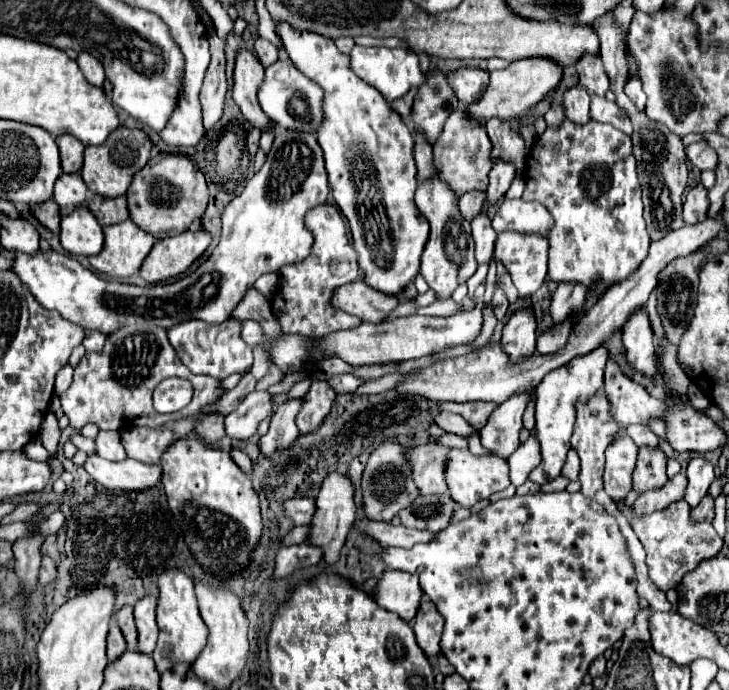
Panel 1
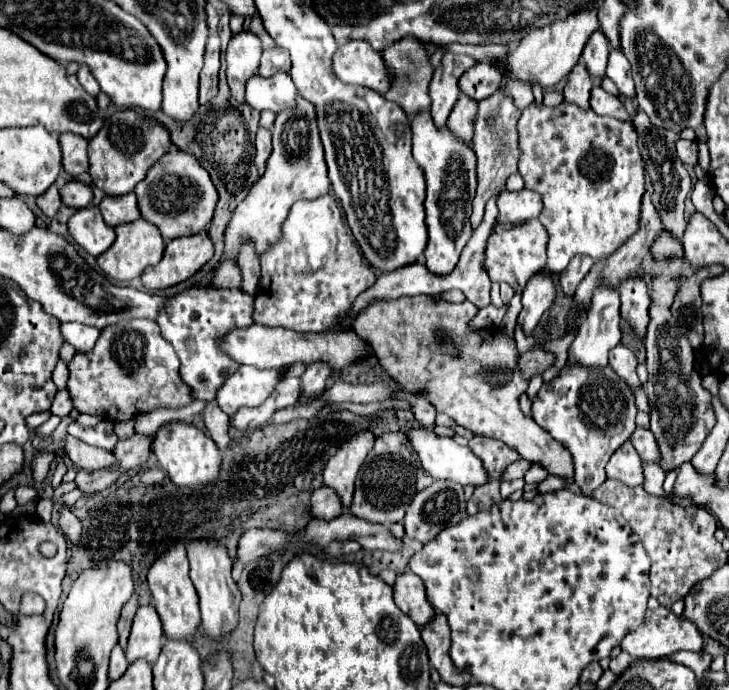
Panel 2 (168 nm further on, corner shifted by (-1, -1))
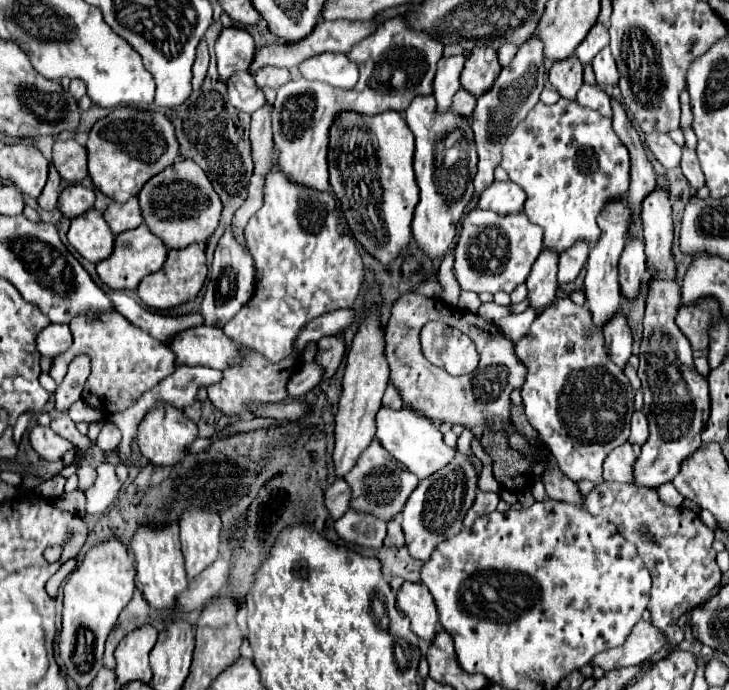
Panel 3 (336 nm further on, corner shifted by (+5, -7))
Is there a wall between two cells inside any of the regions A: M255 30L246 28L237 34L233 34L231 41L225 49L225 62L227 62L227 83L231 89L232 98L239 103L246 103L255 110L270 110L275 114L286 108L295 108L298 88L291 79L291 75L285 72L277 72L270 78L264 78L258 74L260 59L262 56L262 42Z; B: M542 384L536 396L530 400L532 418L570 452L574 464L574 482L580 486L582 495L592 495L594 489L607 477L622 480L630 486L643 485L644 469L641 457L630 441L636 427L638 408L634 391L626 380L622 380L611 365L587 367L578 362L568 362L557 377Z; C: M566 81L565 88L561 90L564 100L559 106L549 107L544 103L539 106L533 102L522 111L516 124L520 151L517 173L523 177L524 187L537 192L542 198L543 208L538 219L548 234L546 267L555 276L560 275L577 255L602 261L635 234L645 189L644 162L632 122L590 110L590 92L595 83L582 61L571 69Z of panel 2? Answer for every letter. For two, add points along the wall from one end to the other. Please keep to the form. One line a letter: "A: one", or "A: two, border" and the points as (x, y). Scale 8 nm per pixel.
A: two, border (257, 73), (251, 75), (243, 83), (243, 98), (246, 102)
B: two, border (629, 441), (626, 440), (608, 459), (605, 465), (605, 473), (608, 476)
C: two, border (564, 100), (577, 105), (589, 109)

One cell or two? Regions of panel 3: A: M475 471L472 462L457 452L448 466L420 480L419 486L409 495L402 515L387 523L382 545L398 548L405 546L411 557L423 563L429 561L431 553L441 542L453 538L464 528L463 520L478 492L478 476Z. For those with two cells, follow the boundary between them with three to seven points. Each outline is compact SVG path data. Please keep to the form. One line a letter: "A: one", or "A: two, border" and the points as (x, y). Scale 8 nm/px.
A: two, border (400, 516), (402, 531), (405, 545)

